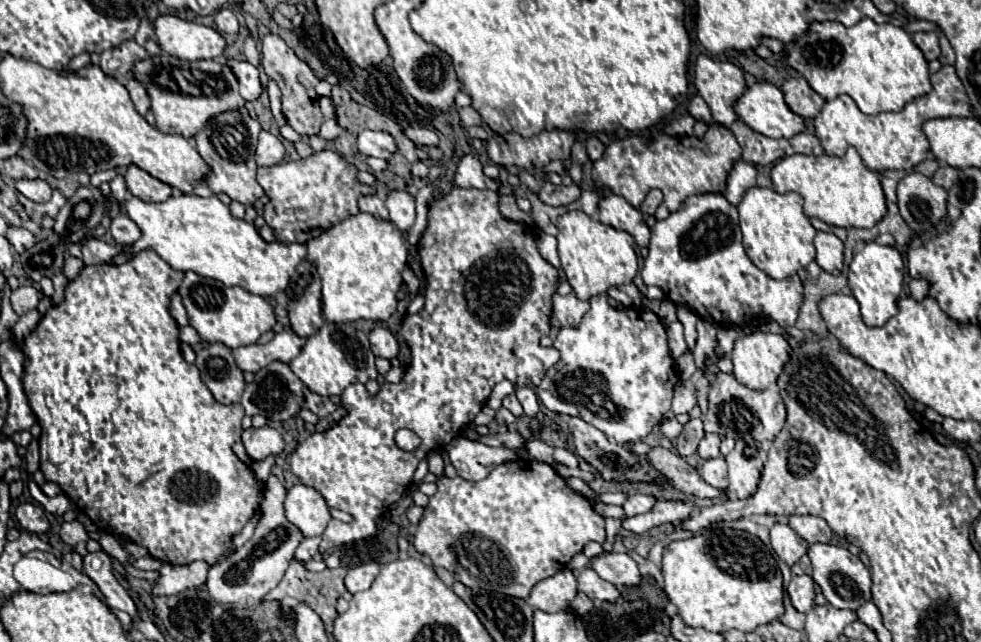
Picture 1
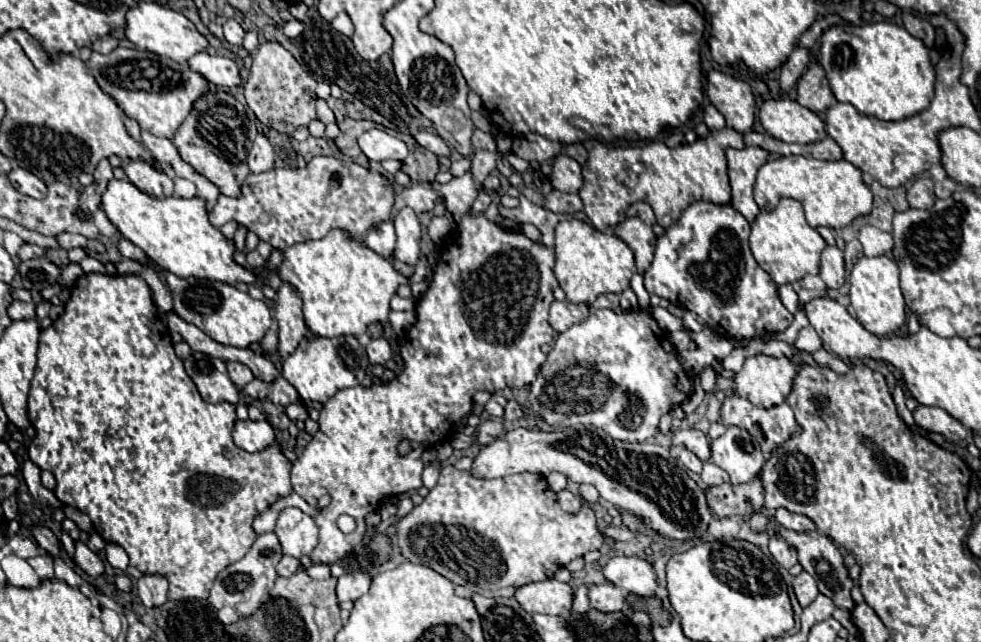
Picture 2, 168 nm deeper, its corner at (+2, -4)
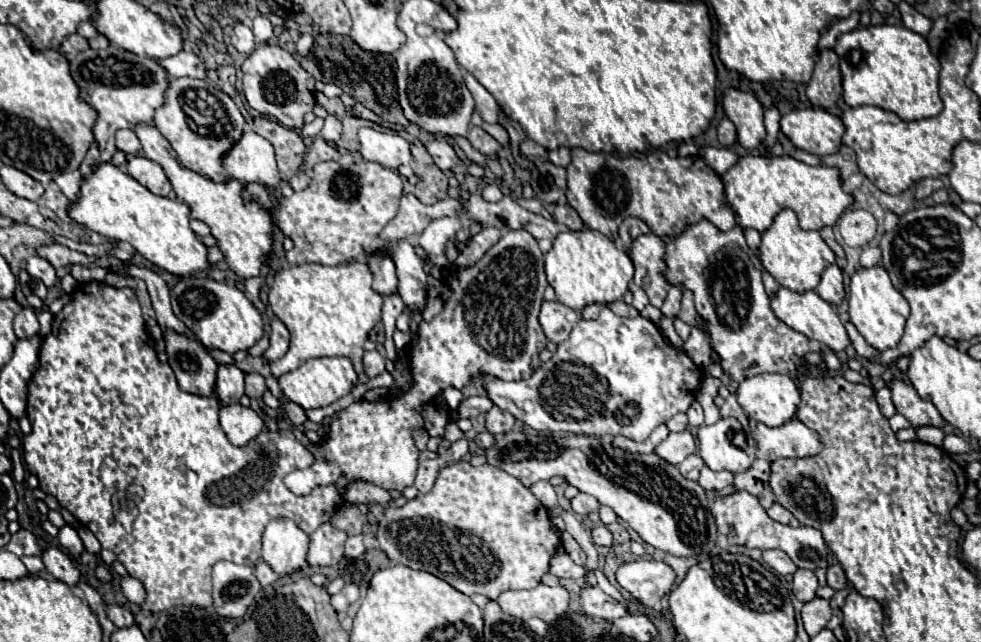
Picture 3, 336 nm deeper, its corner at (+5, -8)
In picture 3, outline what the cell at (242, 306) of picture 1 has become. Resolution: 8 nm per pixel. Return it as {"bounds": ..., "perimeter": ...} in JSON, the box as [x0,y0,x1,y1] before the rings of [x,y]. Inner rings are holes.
{"bounds":[171,277,263,353],"perimeter":[[[183,277],[171,289],[173,313],[195,333],[195,337],[207,347],[225,353],[237,353],[253,347],[263,335],[263,319],[245,293],[237,287],[213,281],[209,277]]]}

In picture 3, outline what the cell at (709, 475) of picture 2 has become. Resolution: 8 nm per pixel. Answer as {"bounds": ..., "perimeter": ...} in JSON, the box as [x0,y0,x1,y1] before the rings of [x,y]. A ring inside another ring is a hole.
{"bounds":[699,465,733,491],"perimeter":[[[707,465],[701,469],[699,485],[705,491],[723,491],[733,485],[733,473],[729,471],[711,471]]]}

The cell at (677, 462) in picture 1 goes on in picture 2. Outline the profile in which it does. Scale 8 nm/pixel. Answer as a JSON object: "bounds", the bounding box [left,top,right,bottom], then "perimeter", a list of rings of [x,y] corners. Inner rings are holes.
{"bounds":[706,477,762,517],"perimeter":[[[756,477],[744,485],[716,485],[706,489],[706,501],[714,515],[730,517],[730,515],[748,515],[762,509],[762,485]]]}

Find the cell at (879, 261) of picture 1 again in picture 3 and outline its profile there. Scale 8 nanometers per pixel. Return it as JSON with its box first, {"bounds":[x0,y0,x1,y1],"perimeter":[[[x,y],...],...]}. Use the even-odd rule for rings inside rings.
{"bounds":[849,265,909,351],"perimeter":[[[881,265],[869,267],[869,269],[861,267],[851,277],[849,289],[851,289],[849,317],[851,317],[851,323],[855,325],[855,329],[863,335],[863,339],[877,351],[897,347],[903,337],[905,321],[909,317],[909,303],[905,301],[905,297],[899,291],[893,289],[887,271]]]}

